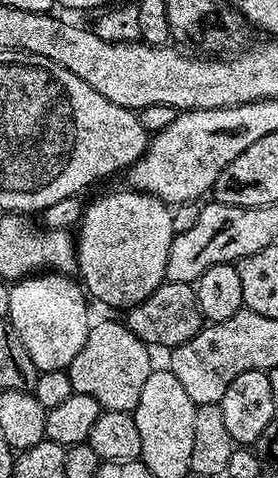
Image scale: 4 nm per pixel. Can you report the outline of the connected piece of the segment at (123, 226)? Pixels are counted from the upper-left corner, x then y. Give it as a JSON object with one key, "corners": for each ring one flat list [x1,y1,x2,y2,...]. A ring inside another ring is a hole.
{"corners":[[125,191,110,192,107,196,92,201,91,204,87,203,76,232,78,250,76,272,77,275,82,275,81,283,85,291,93,299,95,296,100,303,107,304,110,308,122,308,121,310,135,308,166,280,168,254,176,235,172,230,172,211,167,204,146,192]]}

